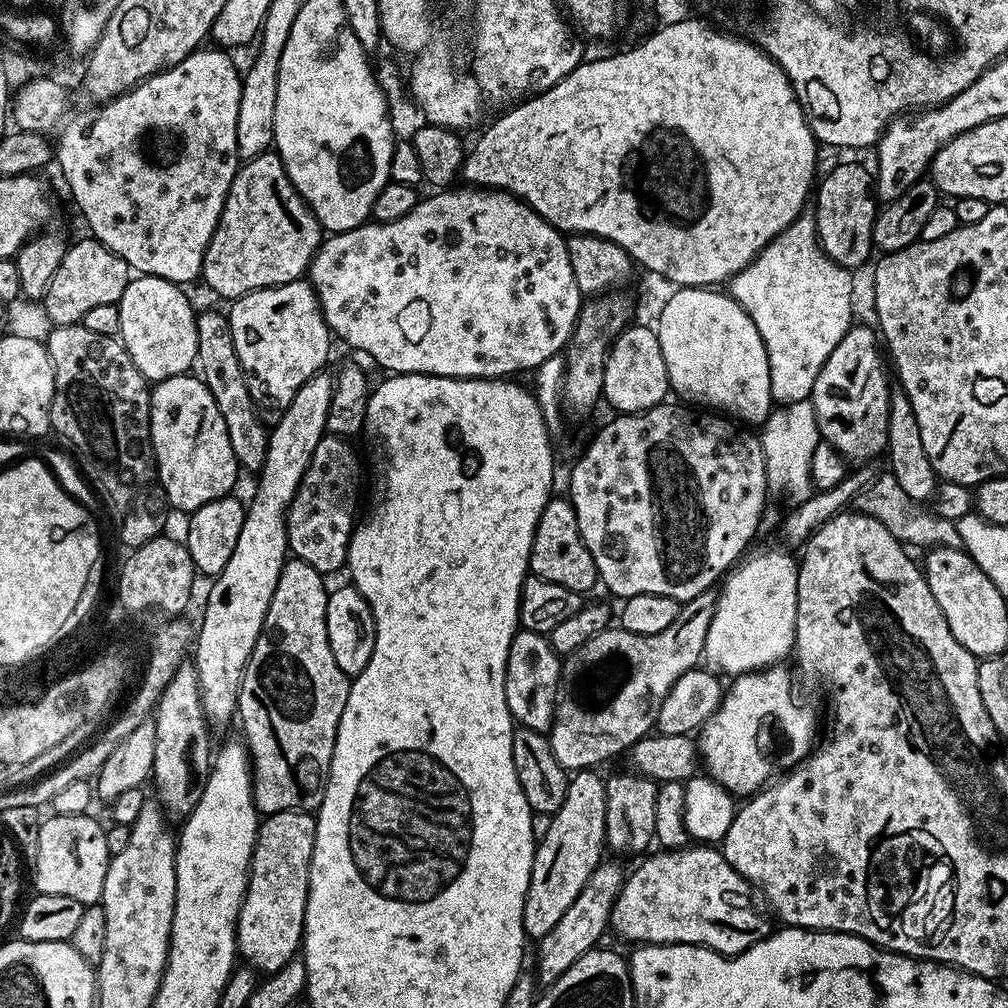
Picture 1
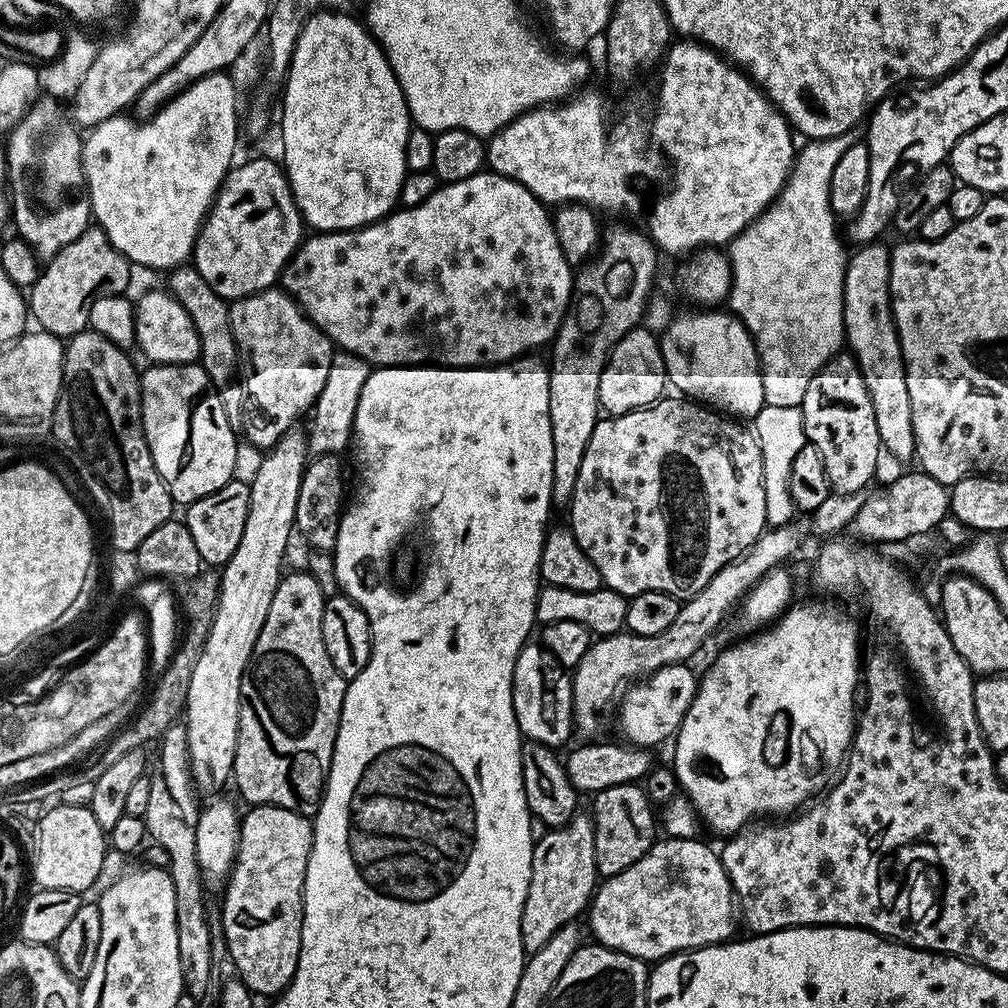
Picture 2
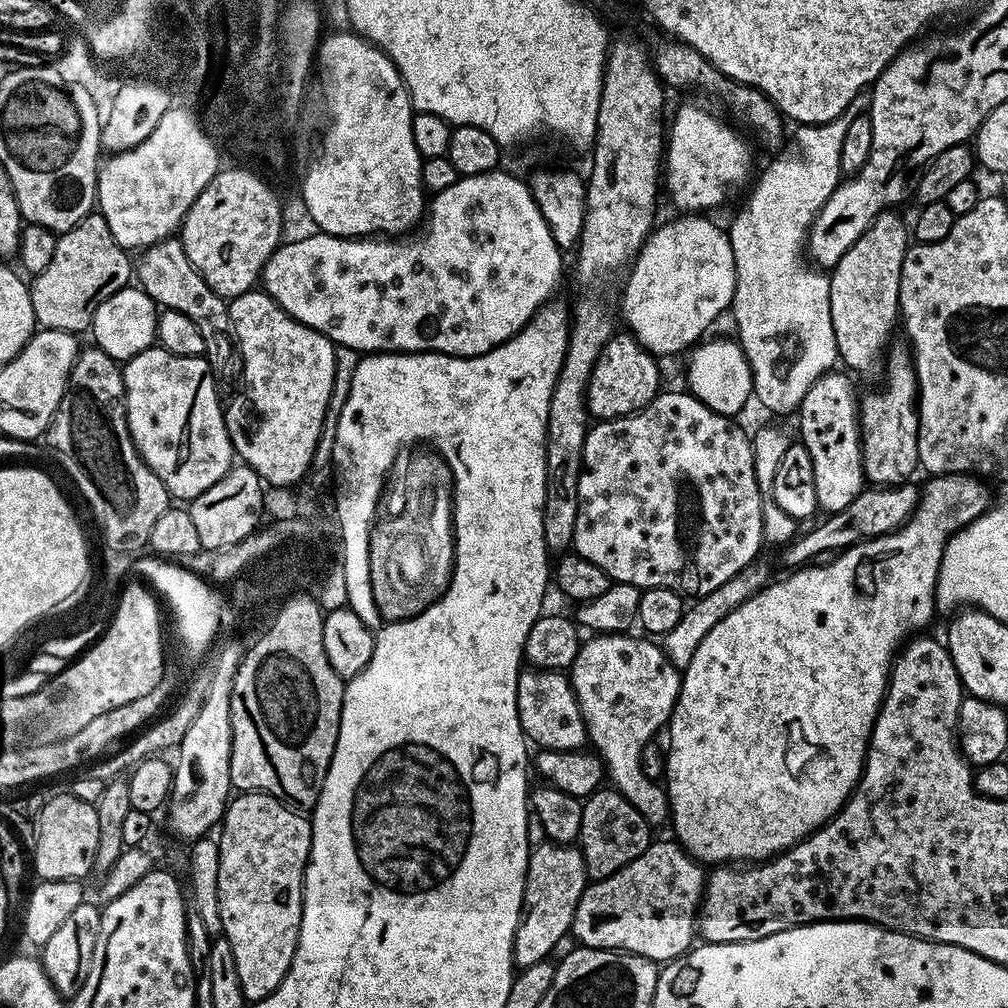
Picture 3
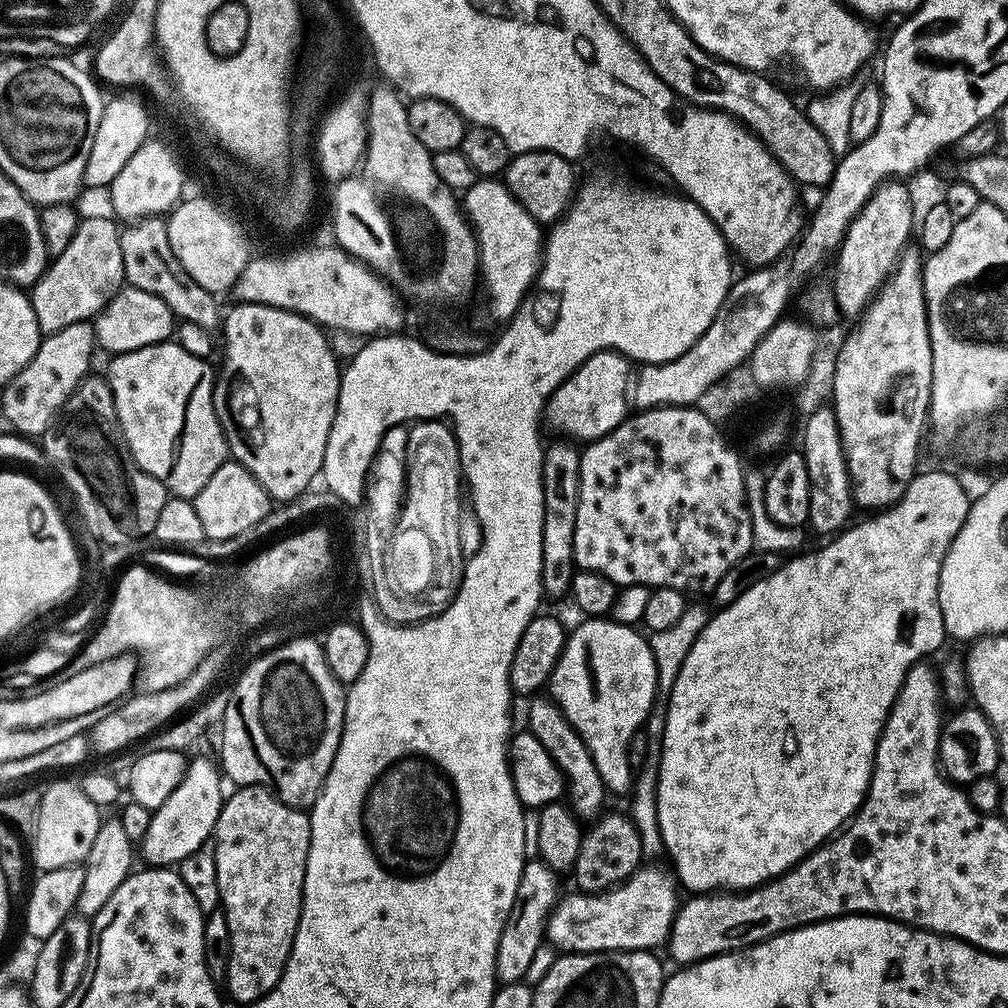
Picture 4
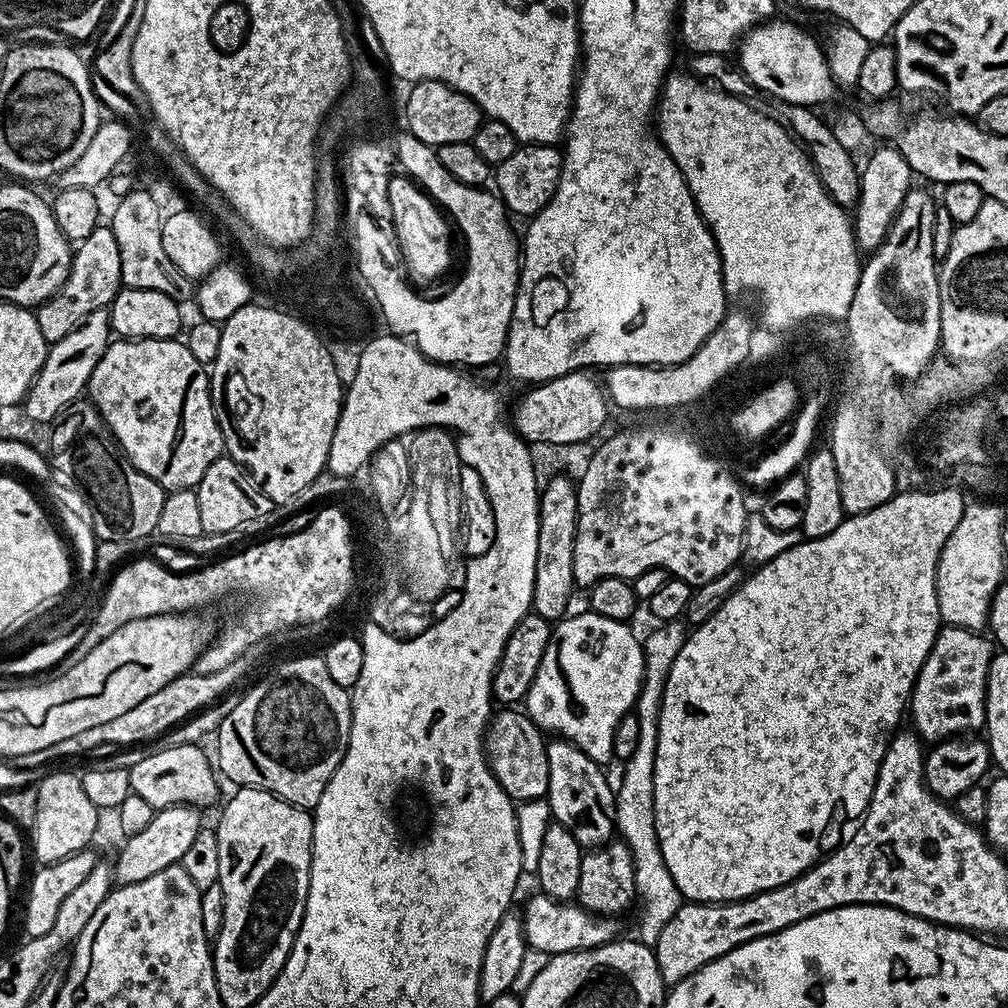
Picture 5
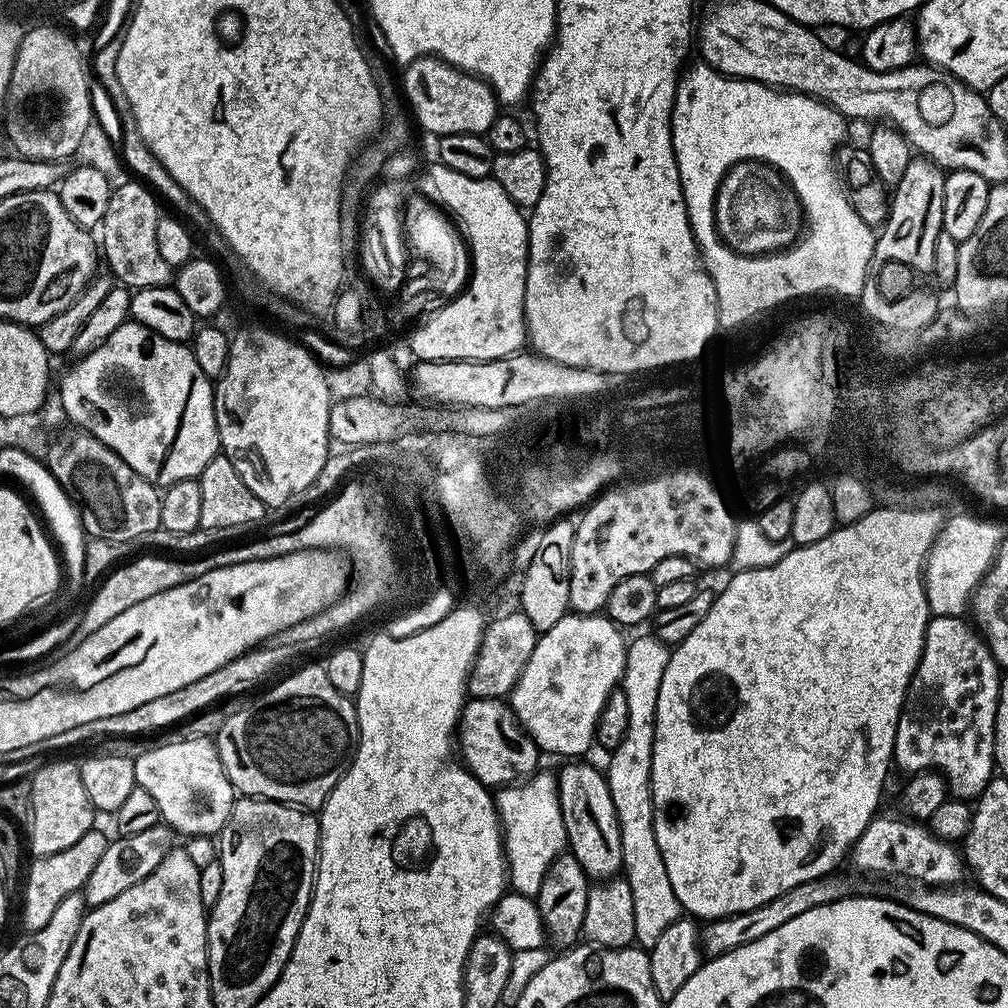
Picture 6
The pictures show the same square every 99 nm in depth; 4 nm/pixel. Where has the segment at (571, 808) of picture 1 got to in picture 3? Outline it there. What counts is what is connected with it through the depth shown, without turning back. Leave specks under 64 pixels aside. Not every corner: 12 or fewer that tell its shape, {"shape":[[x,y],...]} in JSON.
{"shape":[[579,847],[528,854],[512,963],[529,968],[571,933],[590,883]]}

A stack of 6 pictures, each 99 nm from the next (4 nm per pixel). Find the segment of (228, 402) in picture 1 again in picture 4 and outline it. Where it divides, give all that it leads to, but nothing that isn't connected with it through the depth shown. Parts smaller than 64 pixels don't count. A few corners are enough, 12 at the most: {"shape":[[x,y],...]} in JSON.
{"shape":[[161,217],[121,231],[124,279],[216,330],[217,297],[186,274]]}

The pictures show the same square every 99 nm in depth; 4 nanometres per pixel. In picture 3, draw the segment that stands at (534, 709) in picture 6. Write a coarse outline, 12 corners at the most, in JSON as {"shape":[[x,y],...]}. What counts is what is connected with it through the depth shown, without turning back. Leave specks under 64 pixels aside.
{"shape":[[596,634],[570,669],[611,787],[653,829],[668,789],[642,750],[672,718],[681,669],[633,634]]}

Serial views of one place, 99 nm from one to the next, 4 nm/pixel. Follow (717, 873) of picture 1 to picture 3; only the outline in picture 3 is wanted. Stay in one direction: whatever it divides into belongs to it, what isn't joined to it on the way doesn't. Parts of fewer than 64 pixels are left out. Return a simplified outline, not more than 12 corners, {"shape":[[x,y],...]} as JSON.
{"shape":[[659,840],[584,889],[583,947],[693,947],[706,872]]}

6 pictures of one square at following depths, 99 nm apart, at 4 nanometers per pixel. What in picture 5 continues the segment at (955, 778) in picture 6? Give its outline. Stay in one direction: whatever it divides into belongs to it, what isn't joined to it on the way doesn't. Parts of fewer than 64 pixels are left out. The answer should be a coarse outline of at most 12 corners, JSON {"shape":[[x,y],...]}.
{"shape":[[941,627],[916,675],[911,727],[924,742],[984,723],[994,644]]}

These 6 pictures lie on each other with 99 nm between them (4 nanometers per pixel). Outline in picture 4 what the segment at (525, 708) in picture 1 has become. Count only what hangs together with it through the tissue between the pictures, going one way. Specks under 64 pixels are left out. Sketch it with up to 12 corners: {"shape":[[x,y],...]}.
{"shape":[[551,698],[531,701],[532,732],[562,770],[581,821],[606,808],[582,737]]}

